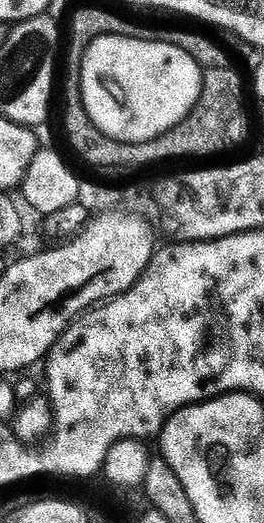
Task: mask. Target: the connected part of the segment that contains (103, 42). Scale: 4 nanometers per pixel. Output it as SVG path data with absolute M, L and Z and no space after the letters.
M104 35L85 50L81 96L91 121L107 137L120 143L146 143L189 116L197 104L202 78L201 64L175 45Z

